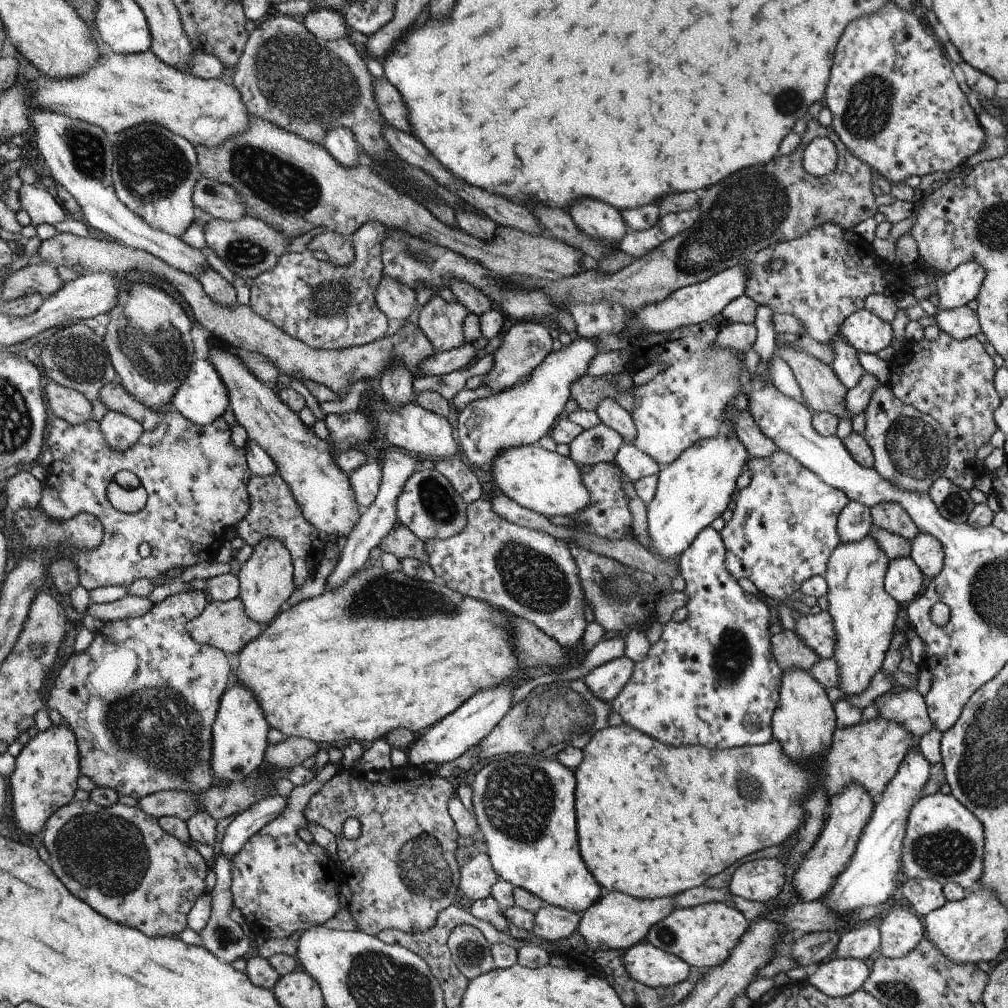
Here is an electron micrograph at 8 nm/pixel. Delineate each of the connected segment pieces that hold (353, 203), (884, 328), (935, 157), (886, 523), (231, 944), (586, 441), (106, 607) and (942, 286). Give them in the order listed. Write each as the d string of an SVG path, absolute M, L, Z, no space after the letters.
M249 112L249 130L237 138L232 138L220 147L206 148L196 146L198 169L203 177L210 177L218 182L231 184L247 204L246 216L254 217L277 229L280 229L290 240L302 234L306 234L312 228L325 226L328 230L341 234L344 238L350 238L364 223L380 221L390 229L399 229L411 233L413 237L429 242L466 257L468 260L480 263L482 268L492 275L510 277L522 275L536 279L554 280L569 277L580 272L580 258L584 256L580 249L554 239L552 236L542 234L533 235L521 230L497 225L493 237L490 240L476 238L459 227L449 226L433 216L424 205L421 205L406 192L400 192L390 181L376 172L370 164L361 161L352 168L344 168L327 149L322 145L307 141L286 129L273 125L254 117Z
M865 308L853 312L840 324L837 334L858 353L877 354L893 343L891 323L884 322Z
M888 1L884 7L875 13L865 17L853 20L852 24L844 30L838 46L836 46L836 56L834 56L834 66L831 68L828 86L826 87L823 103L832 113L832 122L830 126L836 131L840 140L845 144L854 156L871 166L876 176L882 175L892 184L904 183L909 176L924 176L930 172L941 170L942 172L954 170L956 166L962 164L970 156L974 156L984 144L985 132L983 126L978 120L978 115L970 107L966 94L960 89L954 70L952 70L951 60L946 56L944 48L938 41L934 40L936 36L928 34L924 26L918 21L916 12L908 12L898 8L892 1Z
M897 502L875 504L870 510L873 524L876 527L911 541L919 533L919 528L914 524L908 512Z
M220 851L218 856L215 856L214 872L216 874L216 885L210 892L211 894L211 915L208 919L208 924L204 927L204 930L200 933L202 940L204 941L206 949L208 949L214 956L217 956L220 960L224 958L228 963L234 962L242 958L248 948L251 946L251 941L244 935L242 927L232 918L230 918L230 912L233 907L232 893L230 892L231 885L231 858L225 853Z
M600 423L582 431L572 440L569 457L580 468L588 468L596 463L615 463L616 453L623 444L624 439L619 432Z
M126 595L111 603L101 604L91 601L87 606L85 614L90 614L92 618L98 618L98 620L105 622L139 617L153 607L154 603L150 602L148 597Z
M966 261L936 278L940 309L958 308L976 299L985 276L985 270L978 261Z

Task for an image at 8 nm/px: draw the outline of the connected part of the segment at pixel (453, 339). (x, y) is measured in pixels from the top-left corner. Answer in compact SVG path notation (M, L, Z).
M434 295L420 310L417 325L433 344L436 353L446 352L467 342L463 326L469 314L466 306L451 295Z

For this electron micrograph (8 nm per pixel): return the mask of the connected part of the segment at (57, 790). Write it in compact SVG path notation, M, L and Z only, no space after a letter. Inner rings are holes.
M52 725L31 738L15 758L15 767L9 776L17 828L27 835L40 832L50 815L74 798L80 771L77 736L68 725Z

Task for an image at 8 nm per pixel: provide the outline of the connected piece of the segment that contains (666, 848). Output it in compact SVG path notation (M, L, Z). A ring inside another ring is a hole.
M880 717L835 730L831 745L817 763L811 763L810 761L807 763L795 763L786 753L783 753L782 745L774 738L770 742L761 745L744 745L729 749L711 749L704 745L671 747L630 725L608 726L602 730L597 730L592 735L591 740L582 749L582 762L574 770L577 782L575 788L575 813L580 854L594 878L599 882L599 885L601 887L604 886L609 891L626 893L637 899L673 897L685 890L702 886L710 876L716 876L716 874L726 870L731 864L742 860L744 856L748 856L752 852L759 852L763 848L770 848L770 846L784 848L798 832L801 824L805 823L807 812L803 803L817 789L823 789L828 796L828 802L830 797L839 795L850 785L860 785L866 792L869 792L872 798L877 799L886 790L887 784L896 776L902 759L912 747L917 747L916 738L909 732L906 732L905 727L900 726L897 722L887 721Z

